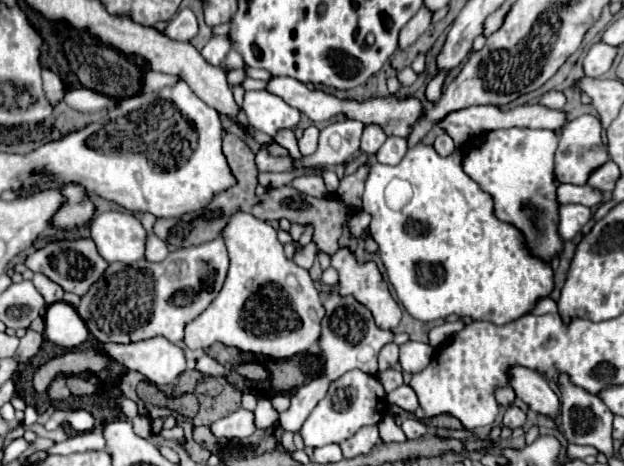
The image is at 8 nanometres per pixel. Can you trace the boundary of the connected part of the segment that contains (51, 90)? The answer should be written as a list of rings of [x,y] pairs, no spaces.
[[[42,69],[42,83],[44,83],[44,93],[46,93],[46,99],[52,107],[56,107],[62,99],[64,99],[64,85],[62,85],[62,79],[48,71],[48,69]]]

